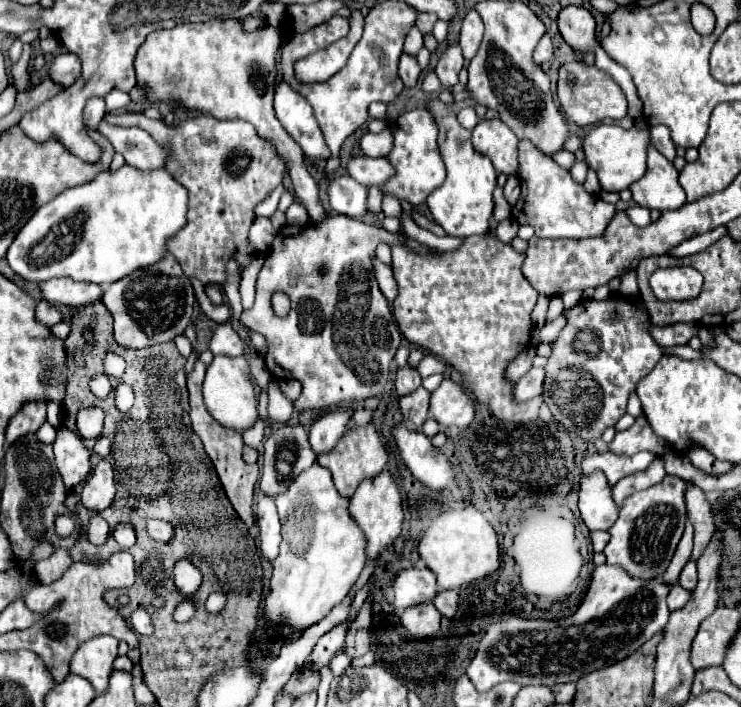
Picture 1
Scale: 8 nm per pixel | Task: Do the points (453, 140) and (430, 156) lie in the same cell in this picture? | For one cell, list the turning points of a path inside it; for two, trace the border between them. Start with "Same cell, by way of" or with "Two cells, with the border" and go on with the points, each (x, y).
Two cells, with the border (426, 107), (435, 117), (439, 127), (439, 150), (447, 171), (444, 183), (430, 193), (427, 202)

